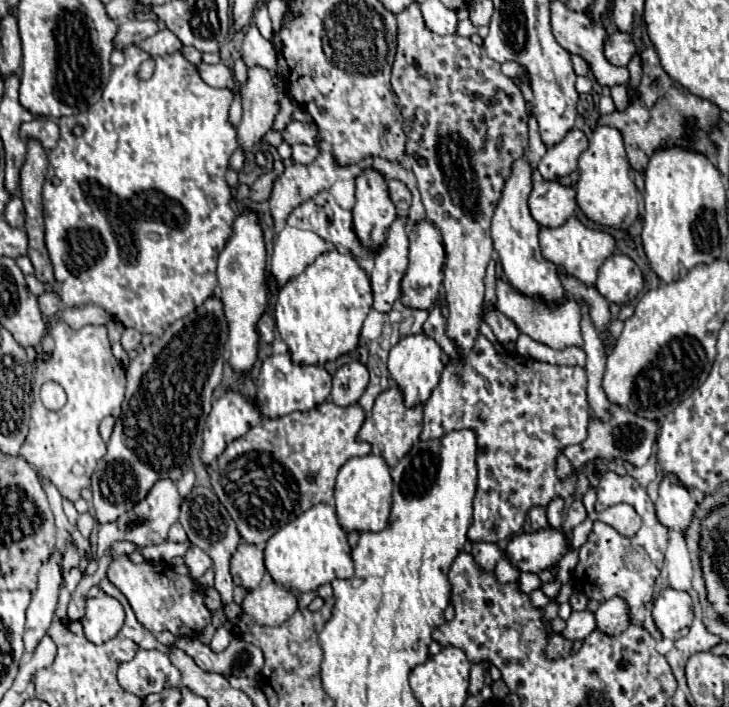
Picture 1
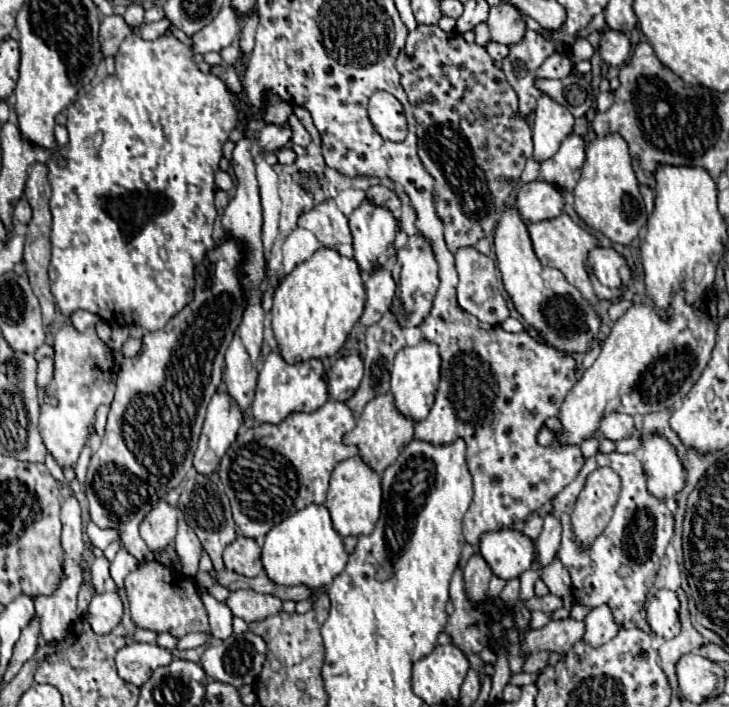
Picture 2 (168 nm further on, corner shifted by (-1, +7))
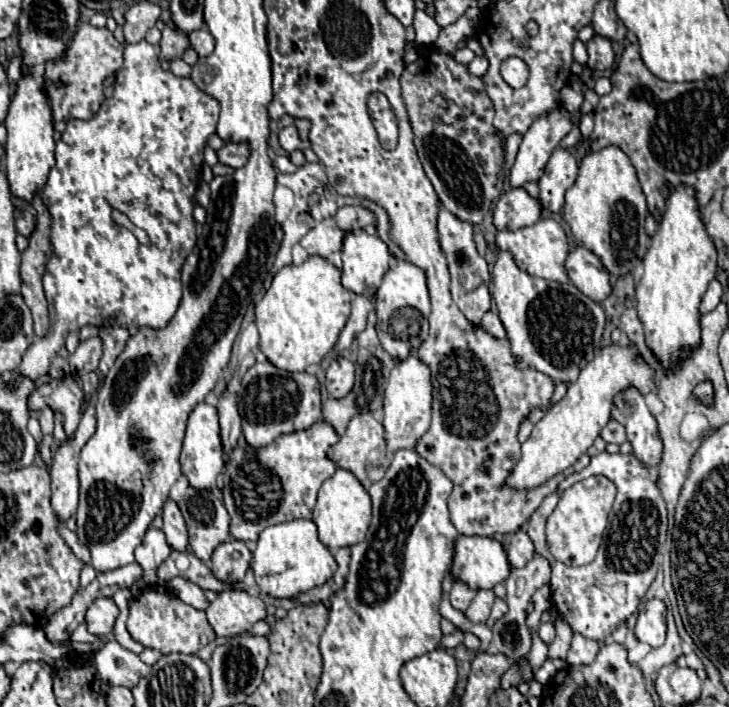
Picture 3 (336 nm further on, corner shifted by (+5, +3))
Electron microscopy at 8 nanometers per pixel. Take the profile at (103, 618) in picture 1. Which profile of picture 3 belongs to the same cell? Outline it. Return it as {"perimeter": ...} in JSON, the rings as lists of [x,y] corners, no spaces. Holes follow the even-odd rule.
{"perimeter":[[[108,597],[96,599],[96,601],[88,607],[88,613],[86,613],[88,631],[90,631],[92,635],[96,635],[96,637],[104,637],[104,635],[112,633],[118,613],[120,613],[120,609],[116,607],[114,599],[108,599]]]}

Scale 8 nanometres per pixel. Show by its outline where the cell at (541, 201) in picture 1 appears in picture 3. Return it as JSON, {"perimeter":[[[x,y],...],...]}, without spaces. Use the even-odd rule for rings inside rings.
{"perimeter":[[[510,189],[500,195],[492,219],[496,229],[516,231],[534,225],[540,219],[540,211],[538,199],[532,199],[524,189]]]}

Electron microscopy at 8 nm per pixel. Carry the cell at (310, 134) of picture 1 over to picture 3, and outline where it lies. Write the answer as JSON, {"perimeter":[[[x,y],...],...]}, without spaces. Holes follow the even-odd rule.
{"perimeter":[[[226,141],[226,145],[224,145],[222,149],[218,149],[216,153],[218,153],[218,161],[220,161],[222,165],[228,165],[228,167],[232,167],[232,169],[238,169],[238,167],[242,167],[242,165],[248,161],[250,149],[248,149],[248,145],[244,145],[244,143]]]}

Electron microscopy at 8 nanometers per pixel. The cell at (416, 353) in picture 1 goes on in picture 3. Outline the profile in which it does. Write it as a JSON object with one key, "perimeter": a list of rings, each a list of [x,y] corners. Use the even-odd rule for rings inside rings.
{"perimeter":[[[406,357],[400,361],[388,379],[384,389],[384,439],[386,453],[392,457],[398,449],[414,449],[418,439],[428,431],[432,415],[432,383],[430,369],[416,357]]]}

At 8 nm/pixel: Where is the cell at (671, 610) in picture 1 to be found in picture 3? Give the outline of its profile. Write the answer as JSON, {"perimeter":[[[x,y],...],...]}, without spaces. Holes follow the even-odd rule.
{"perimeter":[[[650,599],[640,607],[638,621],[634,627],[634,635],[638,641],[660,647],[666,637],[666,605],[658,599]]]}

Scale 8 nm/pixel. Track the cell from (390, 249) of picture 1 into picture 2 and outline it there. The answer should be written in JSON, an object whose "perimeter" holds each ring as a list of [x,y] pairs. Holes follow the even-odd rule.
{"perimeter":[[[386,265],[378,267],[364,283],[368,301],[366,301],[366,309],[360,317],[360,323],[364,325],[374,325],[376,321],[382,319],[382,315],[390,309],[394,293],[396,293],[396,283],[392,279],[392,273]]]}

